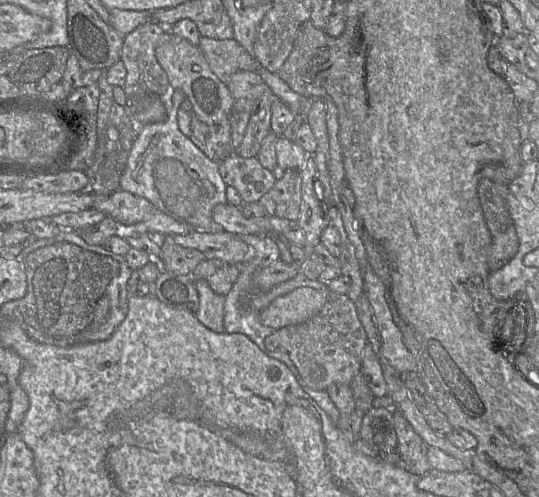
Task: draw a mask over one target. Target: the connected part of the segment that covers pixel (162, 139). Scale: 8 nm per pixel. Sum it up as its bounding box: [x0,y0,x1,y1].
[119,84,228,231]

